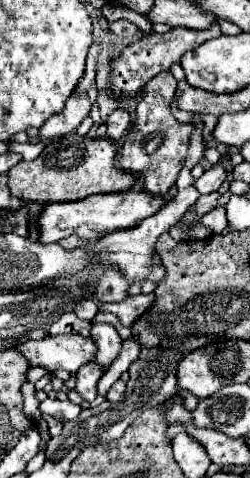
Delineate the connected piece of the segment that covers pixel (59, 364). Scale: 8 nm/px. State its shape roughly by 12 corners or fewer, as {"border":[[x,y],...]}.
{"border":[[80,334],[28,340],[16,350],[30,366],[76,374],[96,344]]}

